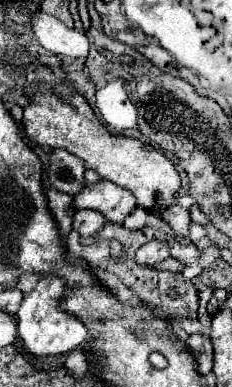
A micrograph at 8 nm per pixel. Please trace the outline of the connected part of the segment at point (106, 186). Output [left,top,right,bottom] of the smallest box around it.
[73,180,137,222]

